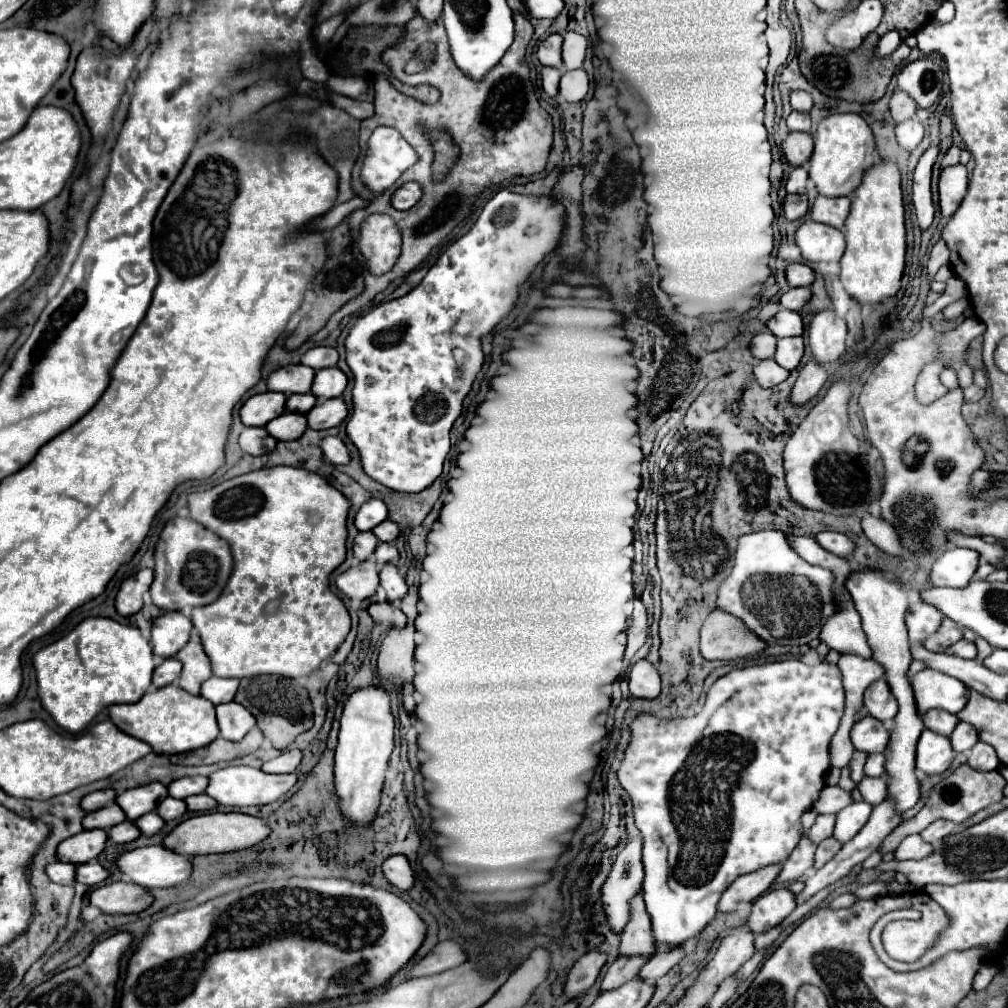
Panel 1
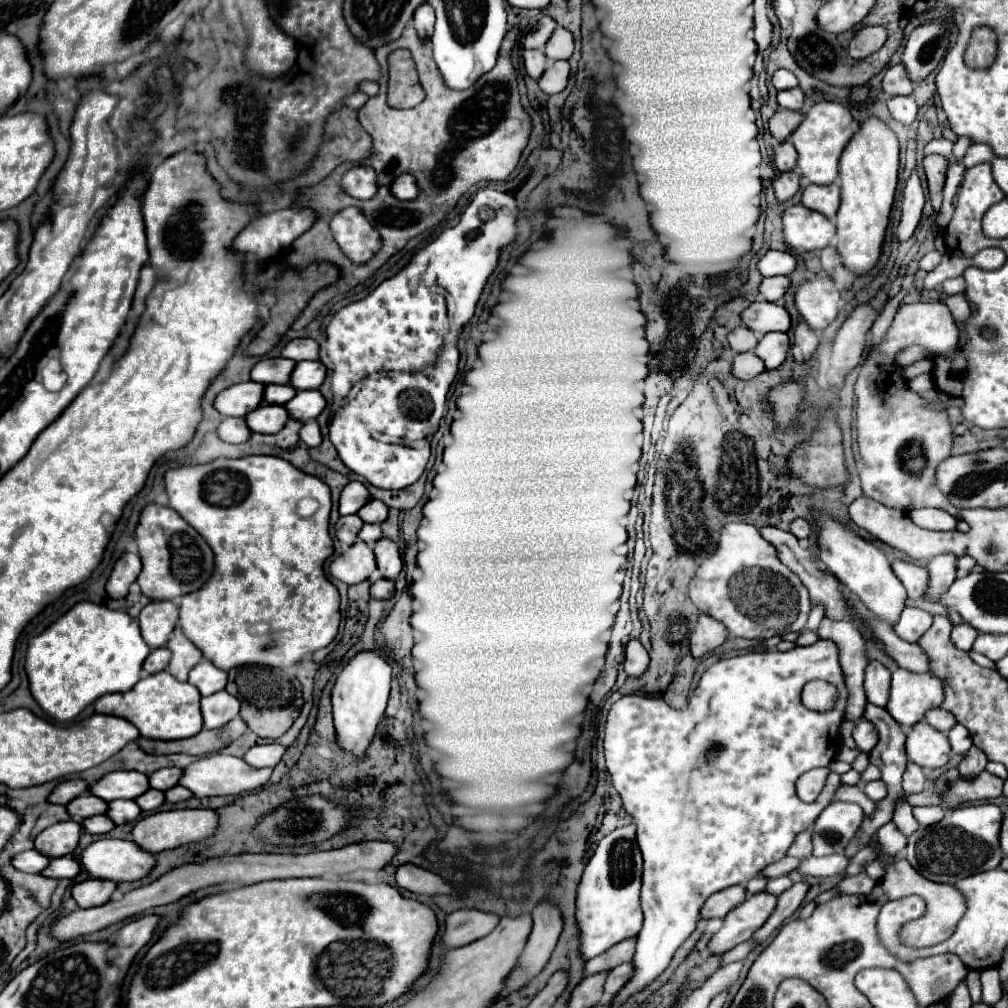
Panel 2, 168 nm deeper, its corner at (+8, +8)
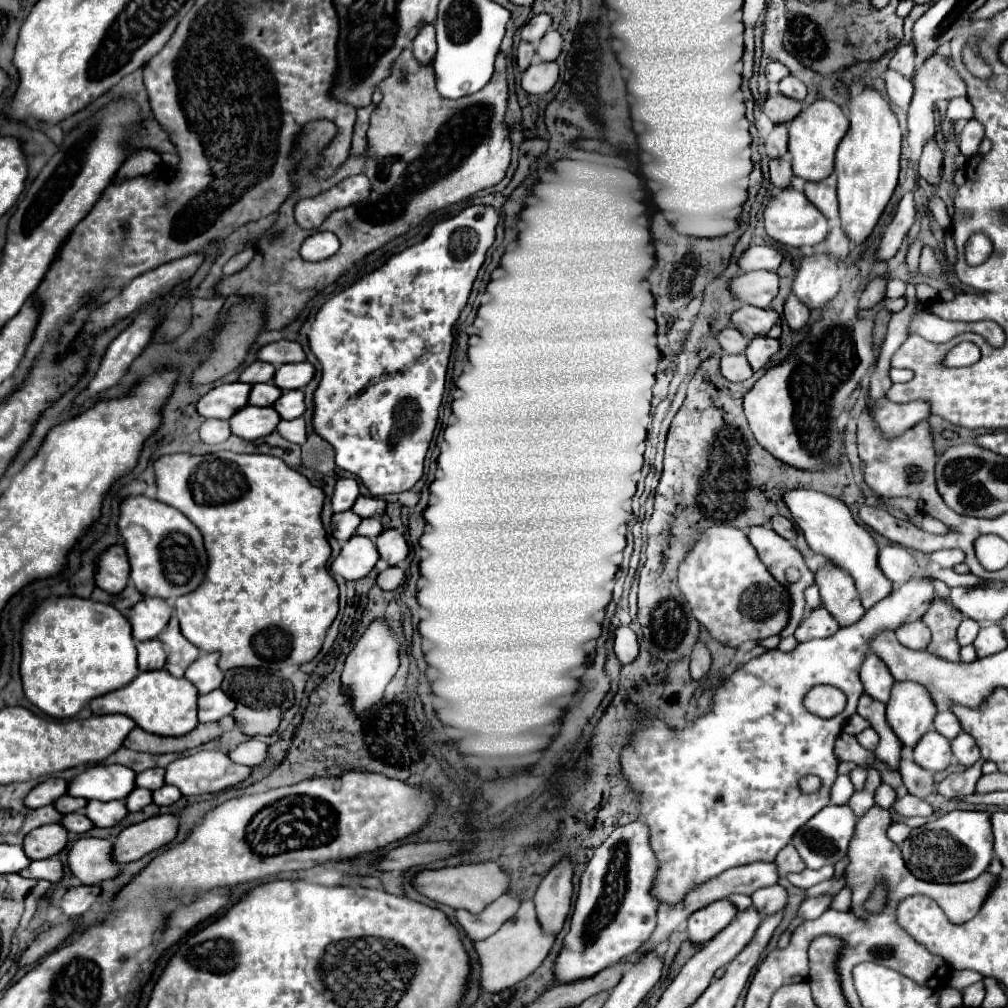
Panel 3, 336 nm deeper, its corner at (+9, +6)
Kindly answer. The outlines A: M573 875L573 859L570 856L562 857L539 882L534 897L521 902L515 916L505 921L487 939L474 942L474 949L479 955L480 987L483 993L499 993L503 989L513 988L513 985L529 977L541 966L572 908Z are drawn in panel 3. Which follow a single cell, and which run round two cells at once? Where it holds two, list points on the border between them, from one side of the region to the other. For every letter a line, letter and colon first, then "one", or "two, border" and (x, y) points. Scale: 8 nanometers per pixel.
A: two, border (532, 898), (536, 918), (540, 926), (554, 936)

